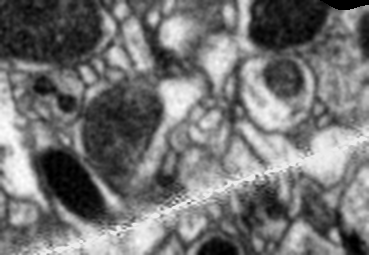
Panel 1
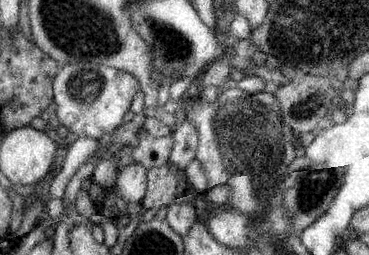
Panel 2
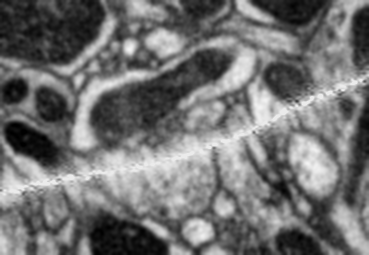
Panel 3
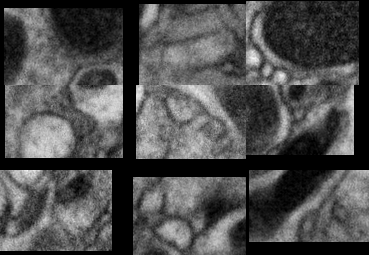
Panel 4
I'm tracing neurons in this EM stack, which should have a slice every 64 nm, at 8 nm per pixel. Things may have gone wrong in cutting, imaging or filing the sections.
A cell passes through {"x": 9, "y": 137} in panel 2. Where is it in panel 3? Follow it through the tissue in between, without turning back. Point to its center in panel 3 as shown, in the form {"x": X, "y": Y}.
{"x": 313, "y": 170}

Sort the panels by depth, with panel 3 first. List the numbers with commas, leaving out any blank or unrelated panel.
3, 4, 1, 2

